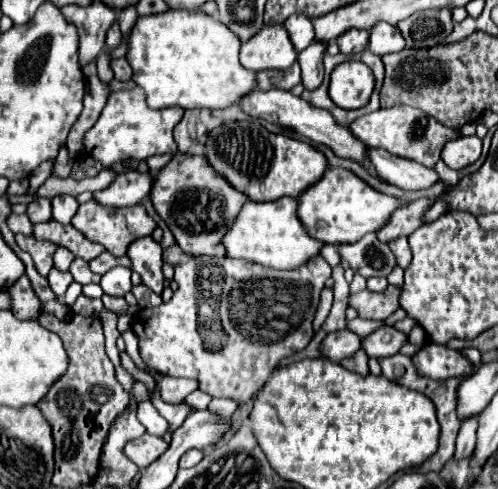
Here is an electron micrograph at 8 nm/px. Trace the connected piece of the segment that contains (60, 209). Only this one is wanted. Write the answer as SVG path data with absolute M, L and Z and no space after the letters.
M58 195L52 199L52 207L54 207L54 219L62 225L70 225L72 217L78 211L78 201L72 195Z

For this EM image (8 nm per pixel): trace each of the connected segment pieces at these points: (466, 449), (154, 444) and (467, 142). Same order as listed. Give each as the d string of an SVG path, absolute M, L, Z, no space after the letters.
M478 415L468 417L468 419L462 421L460 433L458 433L458 441L456 441L456 453L454 453L456 459L468 457L468 455L474 451L476 431L478 431Z
M144 433L142 437L128 441L124 447L124 453L132 463L138 465L138 469L146 469L166 449L168 449L168 443L162 437L154 437L150 433Z
M458 137L444 145L442 149L442 161L450 169L464 169L472 165L482 153L482 141L474 137Z

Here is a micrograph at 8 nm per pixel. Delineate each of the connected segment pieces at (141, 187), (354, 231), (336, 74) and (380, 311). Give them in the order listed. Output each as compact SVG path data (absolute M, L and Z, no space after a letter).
M126 171L116 175L116 179L102 191L94 193L94 201L102 207L130 207L138 205L144 197L148 197L152 189L150 173Z
M328 167L320 181L316 181L314 185L310 185L300 193L298 219L310 237L322 243L342 245L342 243L356 243L366 233L376 233L376 229L380 229L388 221L390 213L394 213L402 205L404 203L400 199L374 191L352 171L342 167L336 169Z
M362 61L340 63L330 75L330 99L340 109L360 109L368 105L374 89L374 77Z
M388 285L384 293L372 293L366 289L350 297L350 307L354 307L362 319L382 321L400 307L398 297L400 297L400 289L394 285Z

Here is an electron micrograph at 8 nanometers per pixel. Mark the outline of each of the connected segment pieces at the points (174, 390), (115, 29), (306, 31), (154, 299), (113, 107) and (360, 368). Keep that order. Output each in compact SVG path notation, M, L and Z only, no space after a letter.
M150 371L150 375L154 377L154 381L156 381L158 389L160 389L160 397L166 403L180 403L180 401L184 401L200 385L196 379L176 379L176 377L162 375L158 371Z
M118 21L108 30L106 35L106 48L114 49L122 43L122 32L120 30Z
M296 13L296 15L290 15L286 21L284 21L284 27L286 31L290 33L290 41L294 45L294 49L300 53L304 51L312 41L314 41L314 29L312 29L312 21L302 15L302 13Z
M138 285L138 287L134 287L132 293L136 295L140 307L156 307L156 305L162 303L162 297L156 295L156 293L152 293L152 289L148 289L146 285Z
M140 87L128 91L116 91L108 97L108 103L96 121L96 125L86 133L84 153L102 161L104 167L116 161L128 159L146 159L152 155L174 155L178 151L176 141L172 137L174 125L182 119L184 111L180 107L166 109L150 109L146 105L146 93Z
M360 349L360 353L352 355L352 357L346 357L344 361L340 361L340 365L348 371L354 371L358 375L368 375L368 355L366 351Z

